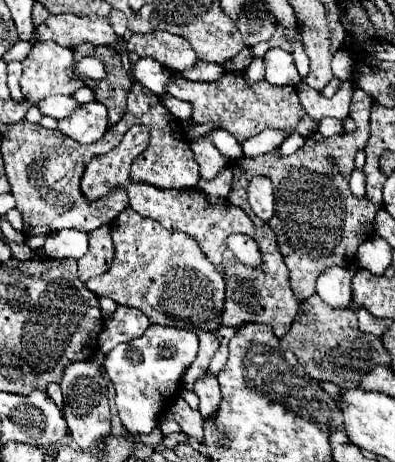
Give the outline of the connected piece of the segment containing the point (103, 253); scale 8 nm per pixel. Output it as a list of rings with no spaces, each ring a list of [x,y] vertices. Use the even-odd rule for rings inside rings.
[[[109,225],[95,229],[89,235],[89,251],[79,259],[79,281],[87,283],[91,277],[103,275],[109,271],[113,261],[113,241],[111,241]]]

